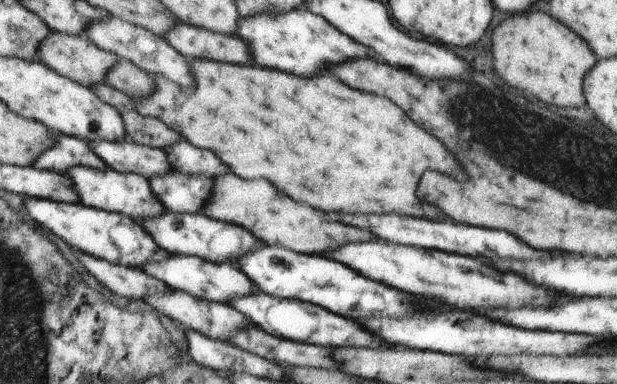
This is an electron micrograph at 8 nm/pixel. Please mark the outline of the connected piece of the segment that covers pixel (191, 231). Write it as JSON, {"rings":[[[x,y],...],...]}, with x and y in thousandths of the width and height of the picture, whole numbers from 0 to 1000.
{"rings":[[[271,547],[253,568],[240,565],[237,573],[229,573],[227,581],[233,599],[251,622],[253,635],[276,664],[321,667],[344,688],[361,682],[382,688],[386,672],[395,667],[399,656],[431,641],[408,604],[402,604],[402,596],[384,583],[347,573],[327,552],[292,557]]]}

